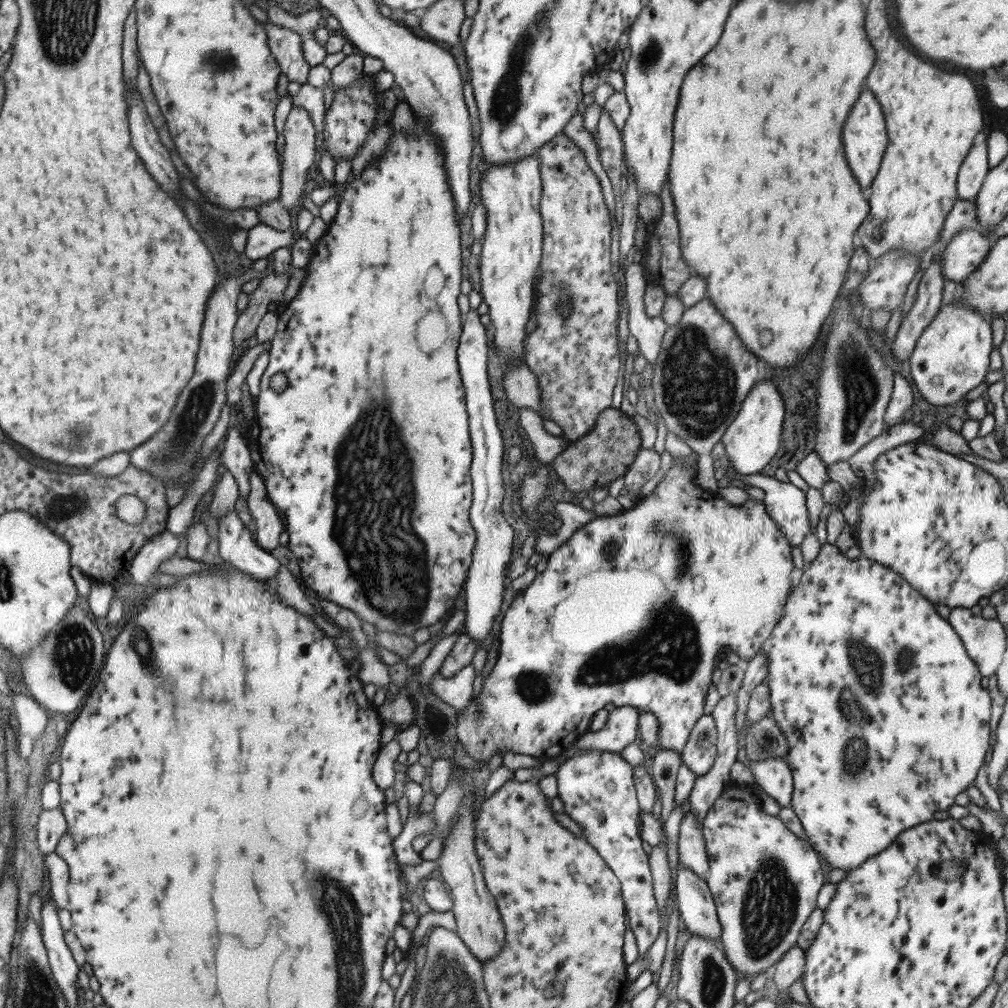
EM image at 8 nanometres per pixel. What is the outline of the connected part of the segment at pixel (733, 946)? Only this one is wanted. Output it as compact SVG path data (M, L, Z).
M743 790L723 791L708 810L701 827L708 860L704 881L716 908L723 954L739 977L759 974L796 944L801 926L816 909L817 891L824 883L820 860L807 841L793 835L776 816L763 813L760 801L750 798Z

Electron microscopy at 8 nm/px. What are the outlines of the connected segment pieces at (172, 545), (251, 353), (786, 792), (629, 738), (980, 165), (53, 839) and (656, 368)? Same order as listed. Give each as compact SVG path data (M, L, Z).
M167 530L150 536L129 561L128 572L131 580L141 586L146 584L153 572L159 572L157 566L175 554L177 546L179 546L179 540L176 535Z
M269 341L256 344L252 348L248 348L246 352L237 361L237 365L231 371L231 374L225 381L225 400L224 403L233 405L240 402L240 386L244 382L253 362L262 351L268 351L270 347Z
M768 758L759 762L750 761L755 784L780 807L790 806L793 790L792 776L783 758Z
M615 707L607 716L607 722L601 730L587 730L563 753L569 759L580 750L604 750L619 753L627 744L635 740L639 710L633 707Z
M986 141L972 145L959 165L956 175L957 199L973 201L979 193L983 180L989 171L986 157Z
M61 809L42 810L36 822L36 843L42 856L54 852L57 841L65 834L66 822Z
M704 297L681 314L681 320L675 325L666 327L662 336L659 352L652 366L650 386L653 391L653 402L656 414L661 417L668 432L679 438L688 451L697 453L694 466L694 483L703 490L716 493L718 487L713 477L713 460L711 450L720 440L724 430L737 414L743 399L753 388L757 380L757 360L750 354L737 338L733 327L719 315L713 303Z

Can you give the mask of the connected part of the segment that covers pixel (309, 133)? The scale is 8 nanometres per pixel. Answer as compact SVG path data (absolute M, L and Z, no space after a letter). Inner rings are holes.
M291 107L283 125L282 135L284 136L283 163L280 166L278 200L282 208L289 214L293 208L302 206L301 200L305 192L307 168L315 160L315 129L303 108Z

